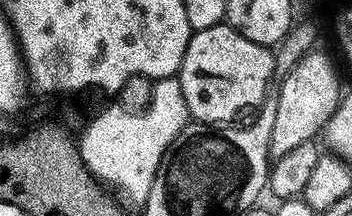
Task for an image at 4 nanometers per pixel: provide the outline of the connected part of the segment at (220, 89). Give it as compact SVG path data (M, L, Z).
M221 21L210 28L193 30L182 57L178 78L189 116L197 123L228 125L243 111L259 108L269 98L268 86L277 74L276 56L267 46L247 40Z

